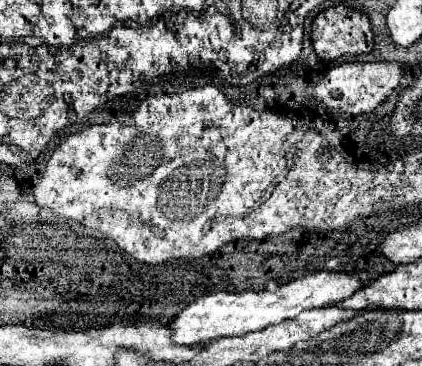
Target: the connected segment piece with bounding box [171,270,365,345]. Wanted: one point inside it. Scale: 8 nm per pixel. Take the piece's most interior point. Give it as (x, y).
(222, 314)

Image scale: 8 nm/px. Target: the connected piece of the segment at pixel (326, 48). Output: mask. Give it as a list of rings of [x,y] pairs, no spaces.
[[[331,7],[321,11],[315,19],[313,19],[313,47],[315,53],[319,55],[321,61],[335,61],[341,55],[365,55],[373,49],[373,29],[371,29],[371,21],[365,13],[349,9],[349,7]]]

